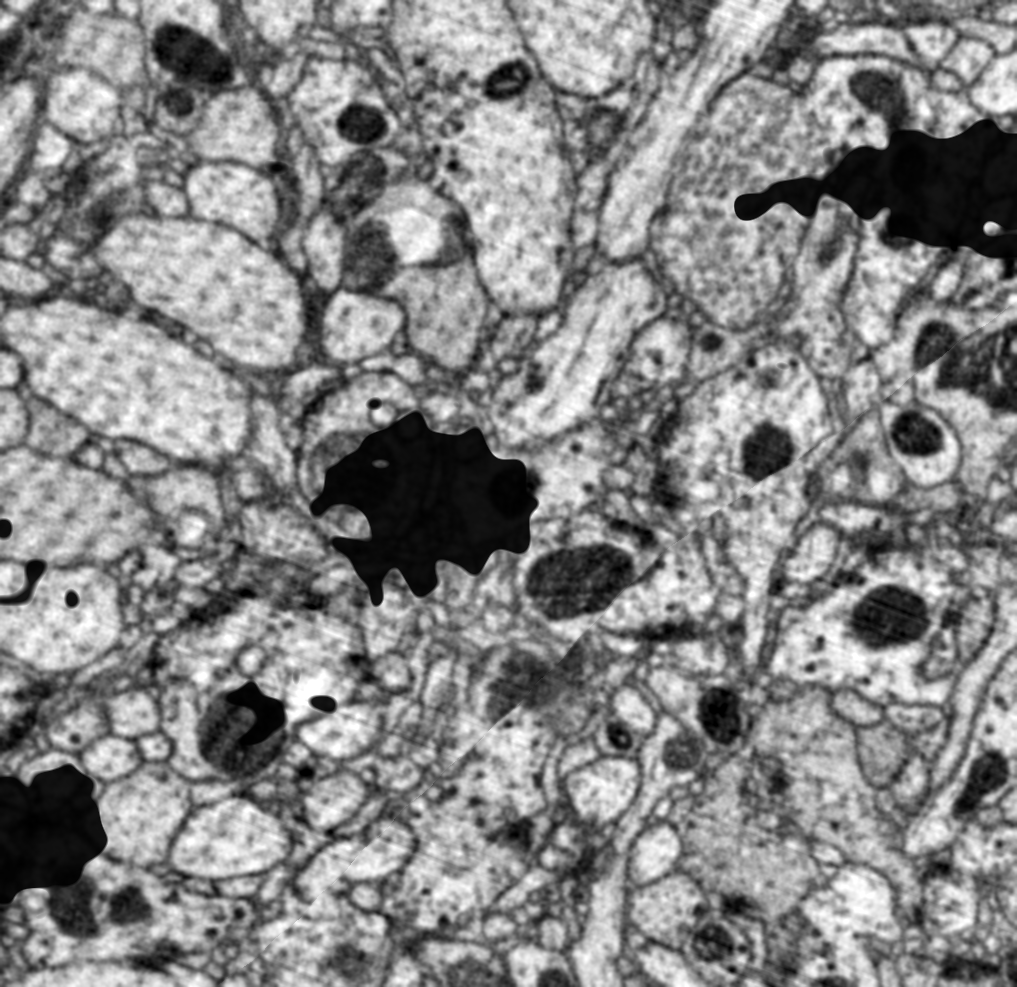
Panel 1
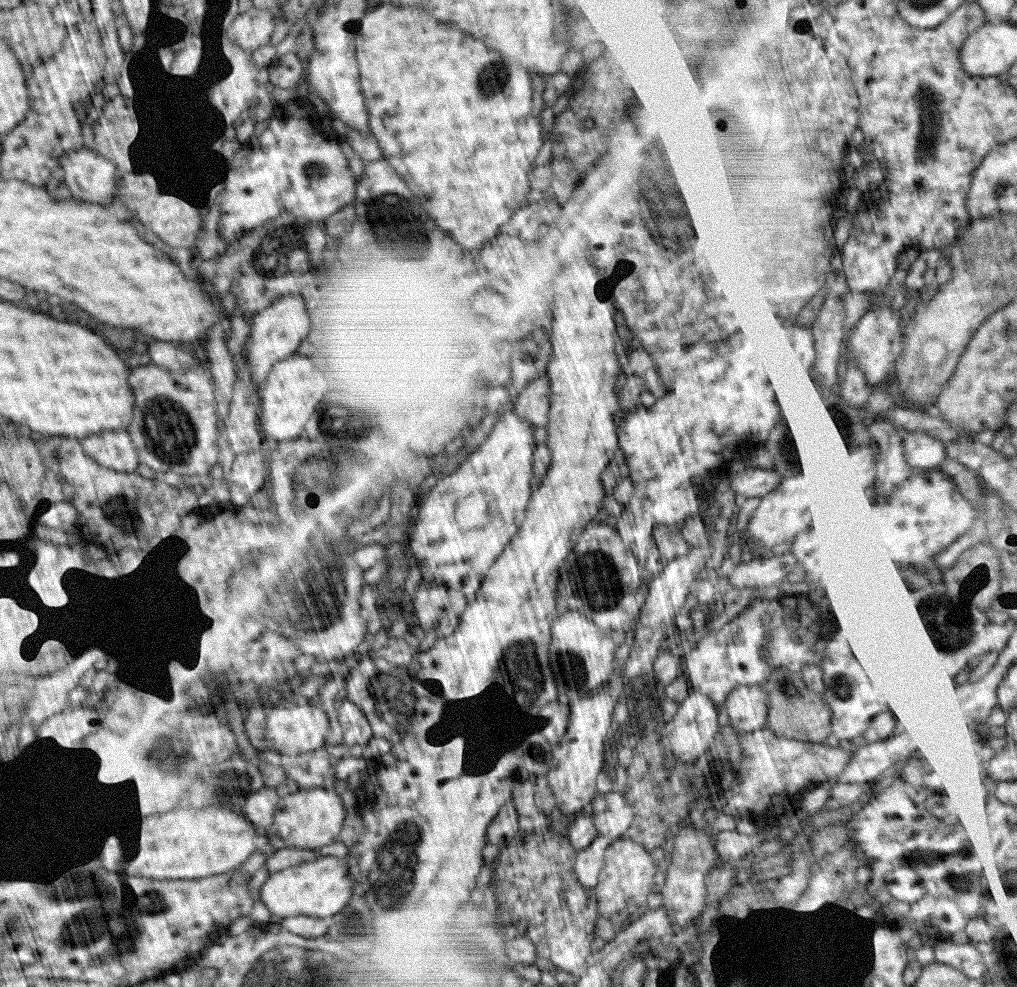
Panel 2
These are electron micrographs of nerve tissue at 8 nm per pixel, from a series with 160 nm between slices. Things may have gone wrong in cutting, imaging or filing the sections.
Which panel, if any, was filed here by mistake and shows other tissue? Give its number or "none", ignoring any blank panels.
none

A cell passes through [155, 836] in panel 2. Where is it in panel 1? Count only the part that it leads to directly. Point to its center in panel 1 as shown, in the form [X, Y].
[235, 839]

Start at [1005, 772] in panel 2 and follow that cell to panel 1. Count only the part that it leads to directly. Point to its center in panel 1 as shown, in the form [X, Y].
[1016, 806]

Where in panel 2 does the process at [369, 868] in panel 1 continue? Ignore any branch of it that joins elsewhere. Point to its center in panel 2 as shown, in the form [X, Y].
[322, 889]

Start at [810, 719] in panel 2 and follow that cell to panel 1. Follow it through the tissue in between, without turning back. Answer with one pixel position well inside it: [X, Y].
[884, 751]

